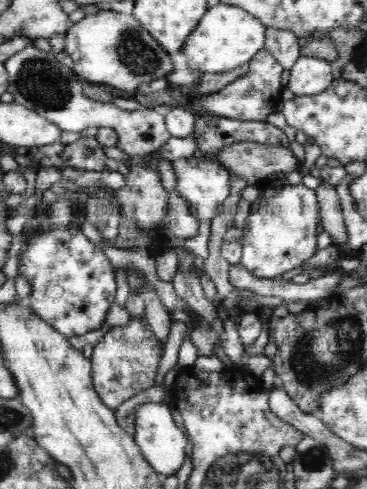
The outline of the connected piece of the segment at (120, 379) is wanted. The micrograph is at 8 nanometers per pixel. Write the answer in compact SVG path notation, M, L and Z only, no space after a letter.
M131 315L131 322L123 328L113 328L103 336L93 349L92 384L101 401L109 409L117 409L123 401L152 388L155 385L157 366L163 354L165 344L161 344L145 320L137 320Z

